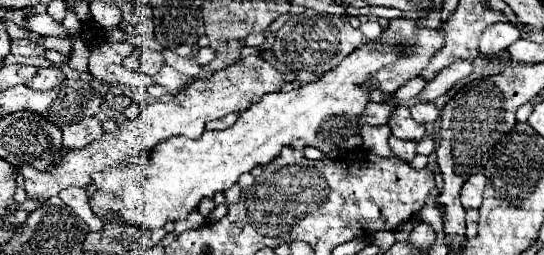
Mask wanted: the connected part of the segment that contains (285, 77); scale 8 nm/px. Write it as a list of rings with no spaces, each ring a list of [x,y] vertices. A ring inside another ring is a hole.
[[[246,56],[230,70],[222,70],[214,74],[210,80],[196,80],[190,84],[190,88],[178,92],[166,102],[154,102],[146,106],[136,120],[126,120],[122,122],[112,134],[102,134],[98,140],[94,140],[90,146],[82,150],[70,150],[66,152],[58,166],[52,172],[40,172],[30,166],[22,166],[20,174],[24,176],[24,188],[30,200],[46,200],[52,196],[58,196],[62,190],[76,186],[84,188],[92,182],[90,174],[106,170],[106,166],[114,166],[118,162],[126,162],[126,158],[134,154],[142,154],[146,148],[156,146],[158,142],[170,138],[170,136],[188,136],[188,138],[198,138],[202,134],[202,128],[210,120],[224,118],[226,114],[242,114],[248,110],[252,104],[256,104],[264,94],[268,92],[280,92],[284,84],[290,82],[302,82],[308,84],[312,80],[320,78],[320,74],[310,74],[310,72],[280,72],[260,56]]]

